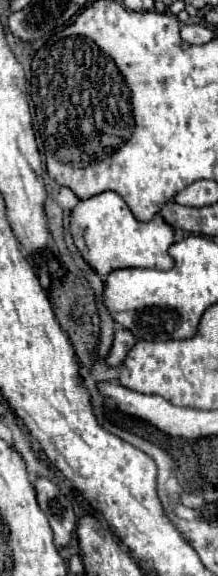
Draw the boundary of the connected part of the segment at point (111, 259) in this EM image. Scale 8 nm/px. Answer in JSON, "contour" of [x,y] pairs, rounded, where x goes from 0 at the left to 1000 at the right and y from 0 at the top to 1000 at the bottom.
{"contour":[[[477,332],[413,345],[358,349],[321,370],[321,405],[376,450],[468,481],[532,467],[661,464],[661,467],[789,467],[798,450],[771,443],[789,422],[807,422],[798,394],[752,384],[734,370],[688,384],[633,384],[569,345],[523,332]]]}

